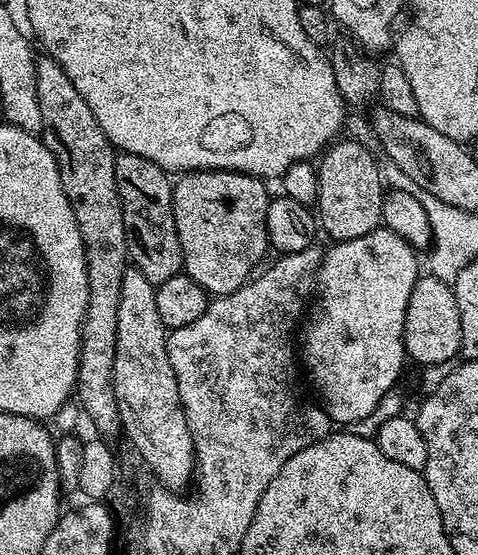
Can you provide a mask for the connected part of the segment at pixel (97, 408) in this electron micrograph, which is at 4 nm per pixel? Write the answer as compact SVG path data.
M50 55L37 60L35 79L36 98L44 123L42 140L56 157L60 182L75 213L87 259L88 307L80 329L79 370L74 393L85 416L92 419L97 434L113 439L122 431L112 381L117 351L118 299L129 258L125 220L116 189L116 151L85 97Z

